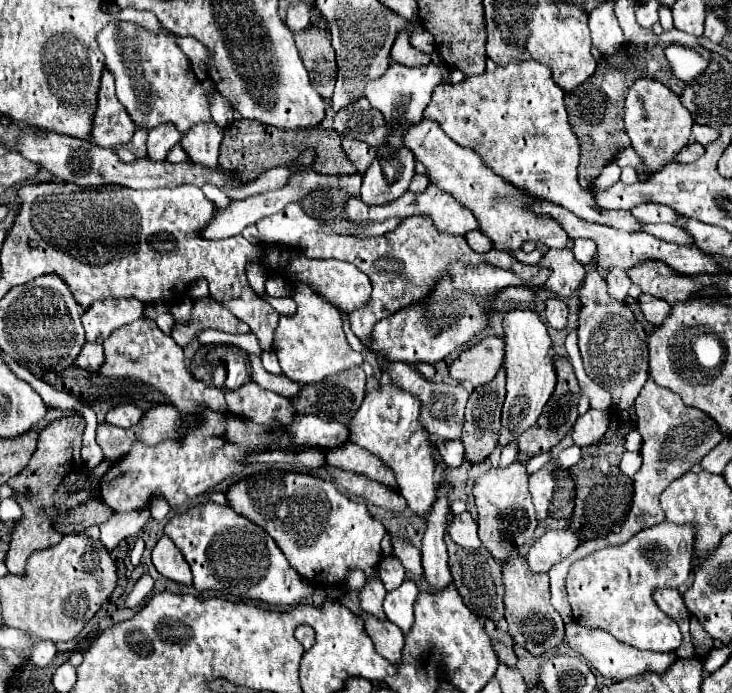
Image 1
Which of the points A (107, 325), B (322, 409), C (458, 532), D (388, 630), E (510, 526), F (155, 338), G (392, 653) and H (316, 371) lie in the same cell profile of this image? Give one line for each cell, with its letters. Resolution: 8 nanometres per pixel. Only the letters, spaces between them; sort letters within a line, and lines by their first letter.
A
B
C
D G
E
F
H

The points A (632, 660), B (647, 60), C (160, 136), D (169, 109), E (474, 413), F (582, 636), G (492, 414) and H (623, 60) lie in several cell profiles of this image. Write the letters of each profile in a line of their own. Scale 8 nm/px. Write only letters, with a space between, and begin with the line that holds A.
A F
B H
C
D
E G

